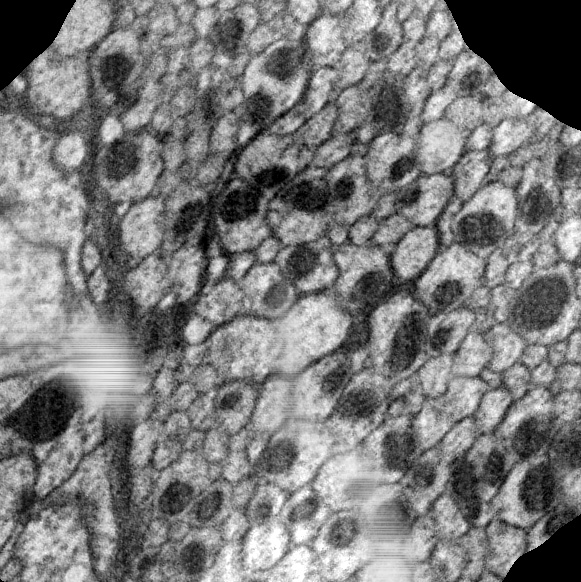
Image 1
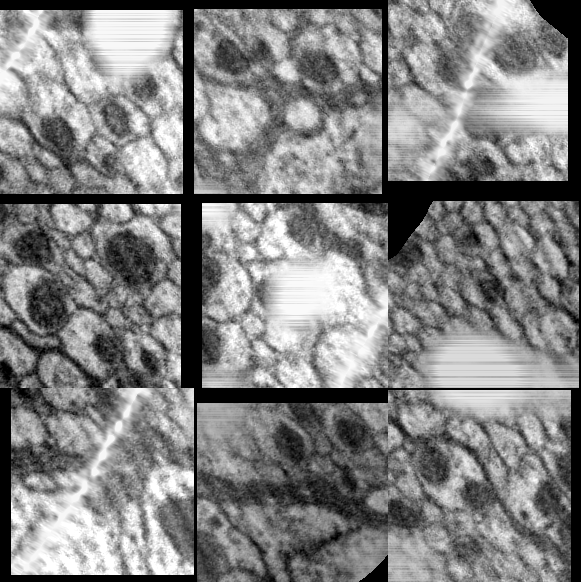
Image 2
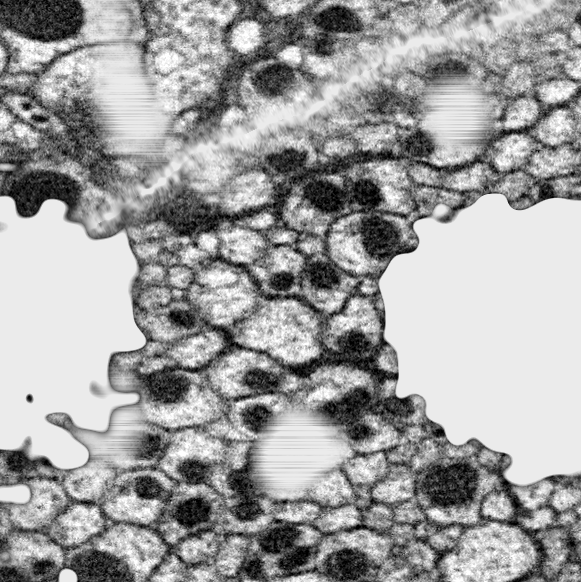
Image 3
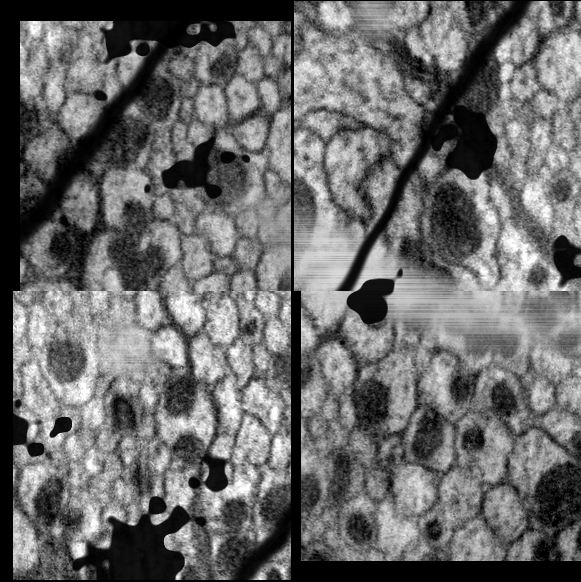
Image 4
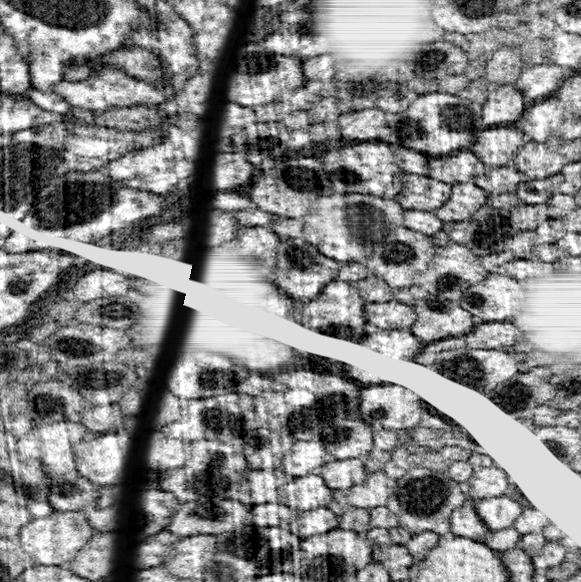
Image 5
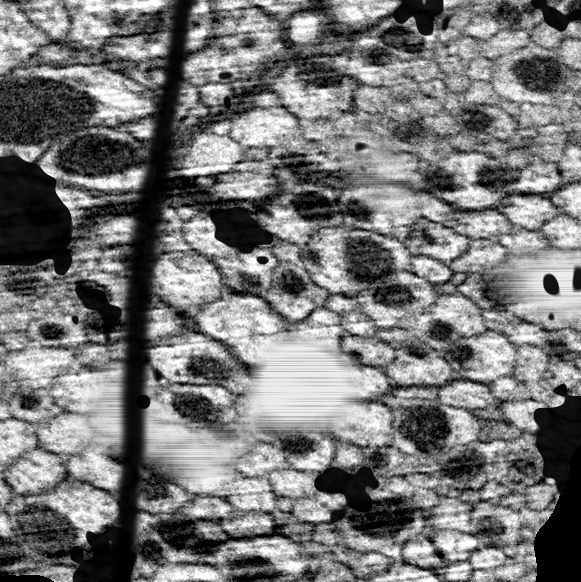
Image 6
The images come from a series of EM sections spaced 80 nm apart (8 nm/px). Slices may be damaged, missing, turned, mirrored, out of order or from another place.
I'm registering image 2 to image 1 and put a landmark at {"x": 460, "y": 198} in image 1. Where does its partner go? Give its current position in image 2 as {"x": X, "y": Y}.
{"x": 13, "y": 321}

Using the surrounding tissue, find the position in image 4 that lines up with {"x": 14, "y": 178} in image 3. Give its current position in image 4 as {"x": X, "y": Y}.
{"x": 427, "y": 248}

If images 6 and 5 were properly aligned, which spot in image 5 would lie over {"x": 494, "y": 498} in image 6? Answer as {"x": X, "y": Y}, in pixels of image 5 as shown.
{"x": 549, "y": 420}

